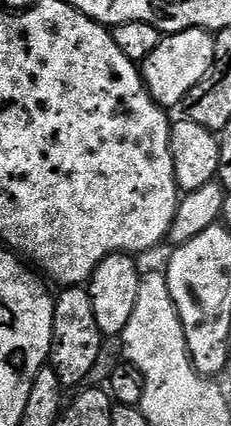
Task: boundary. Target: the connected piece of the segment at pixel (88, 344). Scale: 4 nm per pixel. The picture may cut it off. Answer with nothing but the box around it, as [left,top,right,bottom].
[50,286,104,388]

